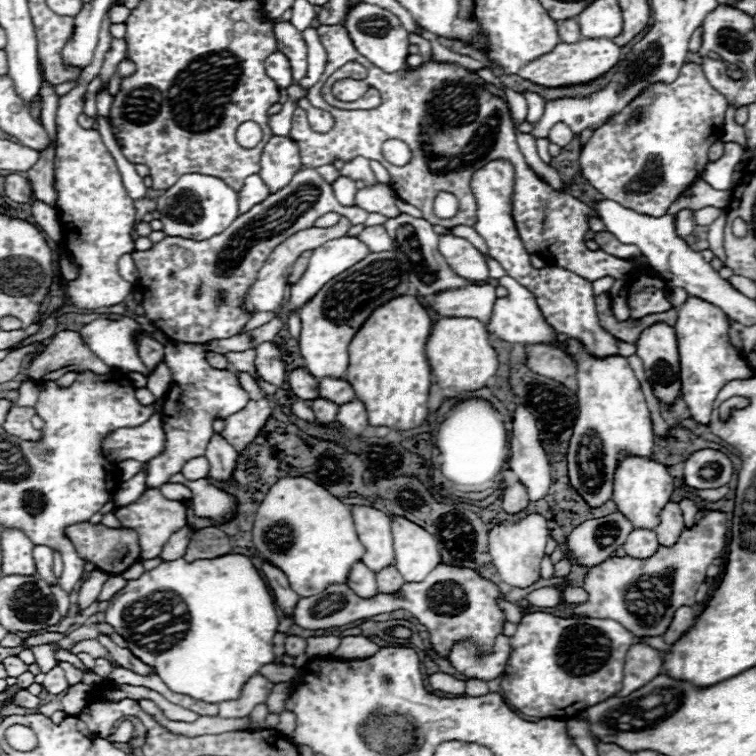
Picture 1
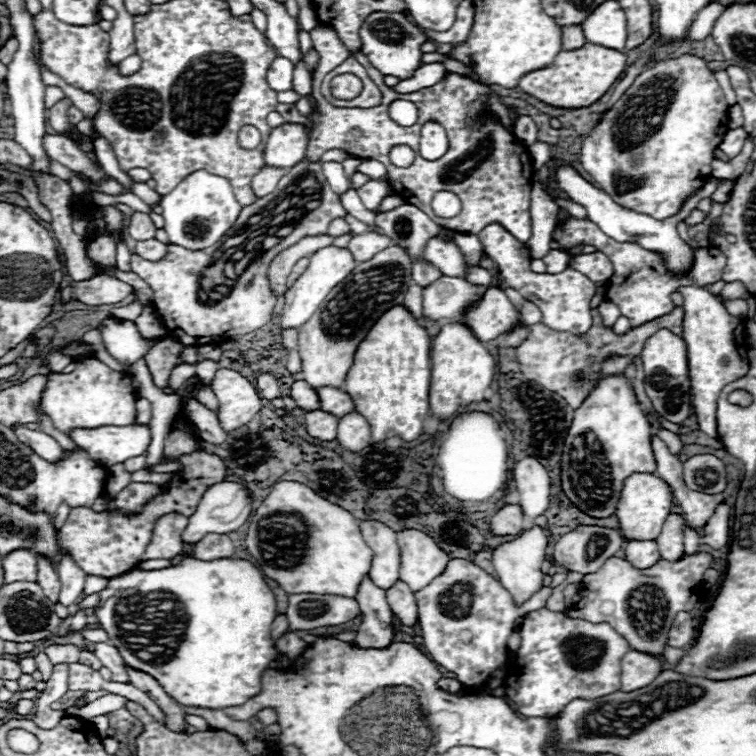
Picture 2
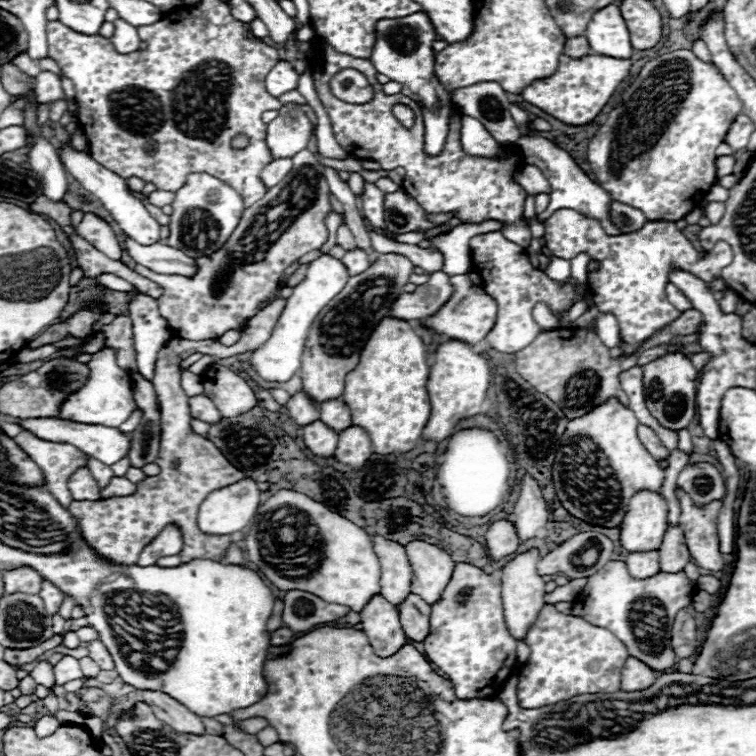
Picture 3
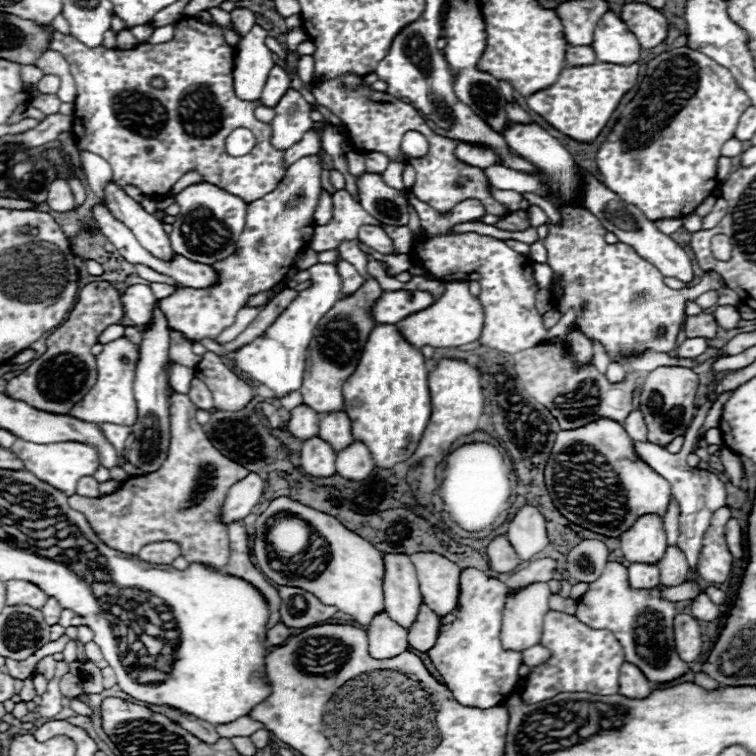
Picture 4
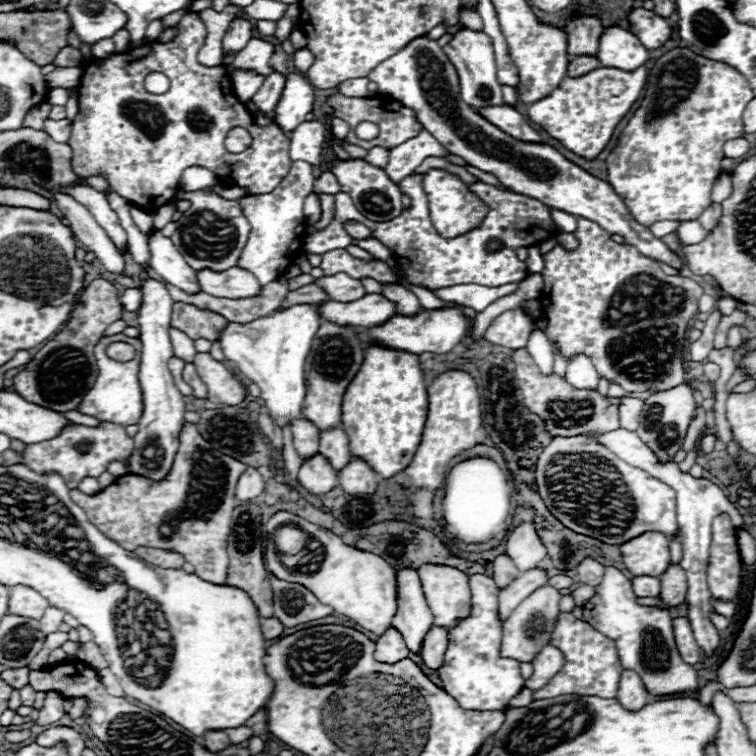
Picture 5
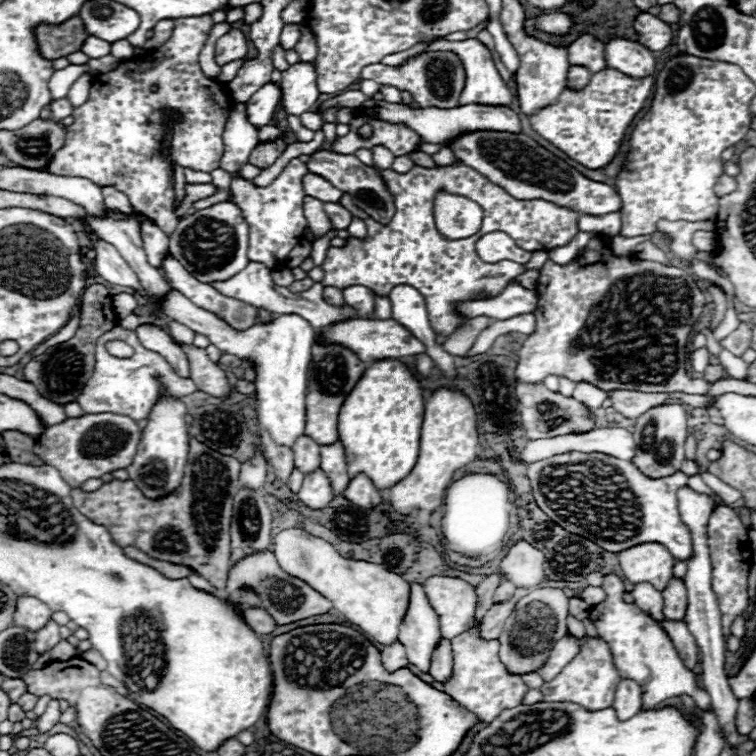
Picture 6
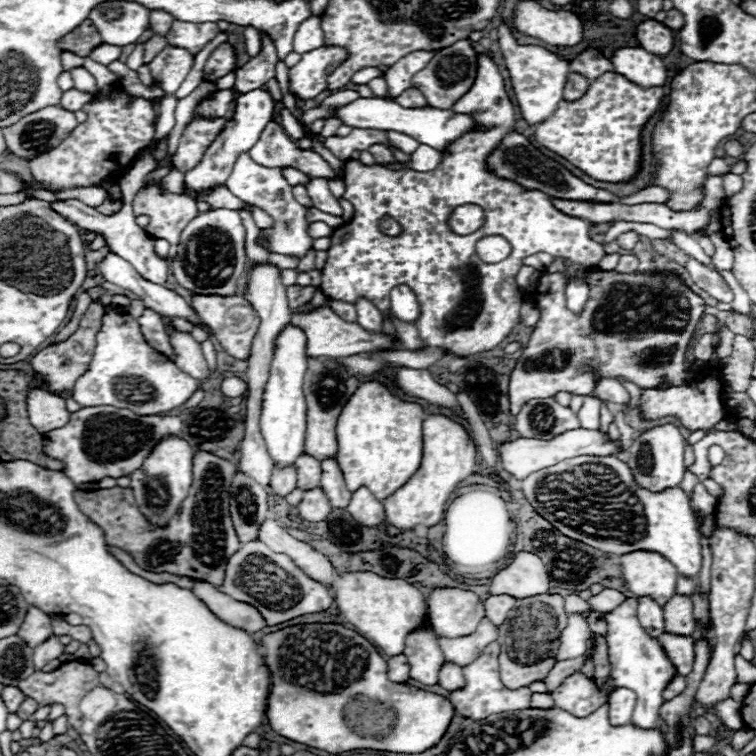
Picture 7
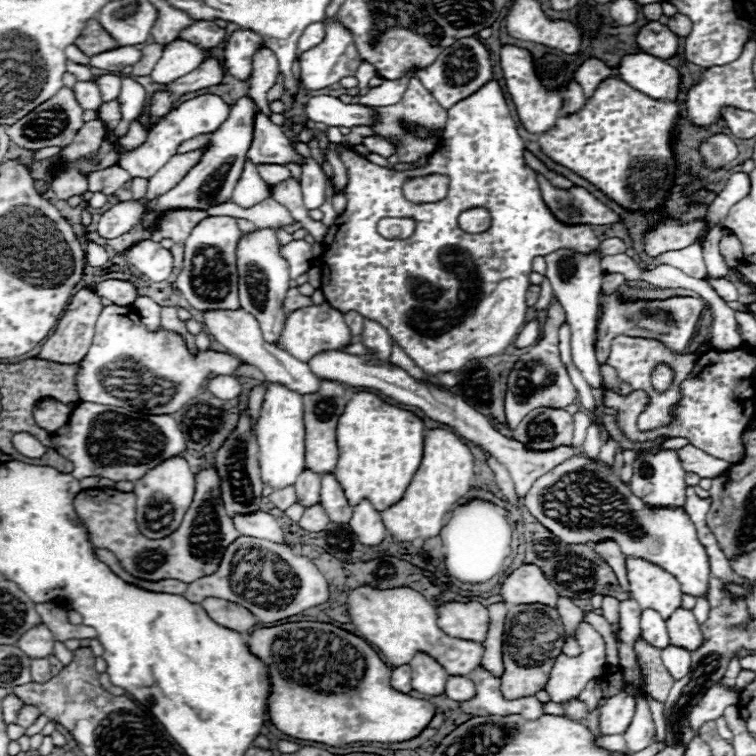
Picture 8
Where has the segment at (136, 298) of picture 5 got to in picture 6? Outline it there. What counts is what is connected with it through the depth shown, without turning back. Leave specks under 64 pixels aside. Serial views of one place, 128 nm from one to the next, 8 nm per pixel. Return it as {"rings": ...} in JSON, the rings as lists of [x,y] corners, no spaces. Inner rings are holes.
{"rings":[[[116,294],[112,296],[112,306],[114,306],[114,312],[118,318],[124,318],[128,314],[132,314],[136,310],[136,298],[132,294]]]}

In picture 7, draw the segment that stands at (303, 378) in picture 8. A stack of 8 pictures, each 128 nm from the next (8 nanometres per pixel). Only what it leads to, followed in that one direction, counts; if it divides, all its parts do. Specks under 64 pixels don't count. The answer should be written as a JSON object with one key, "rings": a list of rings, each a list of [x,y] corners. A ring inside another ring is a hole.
{"rings":[[[192,296],[192,308],[198,312],[202,322],[212,330],[214,338],[220,342],[224,352],[228,352],[230,356],[234,356],[238,360],[248,360],[250,358],[252,340],[254,340],[254,336],[258,332],[260,320],[258,320],[254,308],[242,296],[234,296],[234,298]]]}

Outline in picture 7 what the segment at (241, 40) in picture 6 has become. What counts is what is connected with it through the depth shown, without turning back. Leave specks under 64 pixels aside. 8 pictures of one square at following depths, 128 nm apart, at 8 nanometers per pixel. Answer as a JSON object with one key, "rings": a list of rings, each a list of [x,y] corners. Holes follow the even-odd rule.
{"rings":[[[226,42],[222,46],[218,46],[210,58],[206,60],[206,66],[204,66],[204,78],[208,82],[216,82],[218,78],[226,76],[230,70],[234,70],[234,60],[236,60],[236,54],[234,54],[234,48]]]}

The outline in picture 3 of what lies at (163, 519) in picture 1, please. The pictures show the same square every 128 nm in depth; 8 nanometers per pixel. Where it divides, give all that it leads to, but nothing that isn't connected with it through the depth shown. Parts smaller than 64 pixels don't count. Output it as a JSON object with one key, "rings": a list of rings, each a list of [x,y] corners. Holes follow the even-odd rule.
{"rings":[[[112,478],[110,482],[108,482],[108,486],[106,488],[102,488],[100,490],[100,494],[102,494],[102,498],[106,498],[106,496],[128,496],[128,494],[132,494],[136,490],[136,484],[134,482],[130,482],[130,480],[126,480],[126,478]],[[166,526],[166,530],[162,530],[162,534],[158,534],[158,538],[154,538],[154,542],[150,542],[140,558],[138,564],[140,566],[154,566],[160,558],[164,556],[176,556],[182,550],[182,534],[178,528],[174,526]]]}

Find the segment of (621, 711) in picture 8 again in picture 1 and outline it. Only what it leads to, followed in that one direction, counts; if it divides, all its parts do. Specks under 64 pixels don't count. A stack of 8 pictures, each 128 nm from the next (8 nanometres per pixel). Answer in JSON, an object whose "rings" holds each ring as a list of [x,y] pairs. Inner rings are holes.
{"rings":[[[634,644],[626,652],[624,662],[624,682],[618,696],[628,696],[630,692],[642,688],[662,670],[662,654],[646,644]]]}

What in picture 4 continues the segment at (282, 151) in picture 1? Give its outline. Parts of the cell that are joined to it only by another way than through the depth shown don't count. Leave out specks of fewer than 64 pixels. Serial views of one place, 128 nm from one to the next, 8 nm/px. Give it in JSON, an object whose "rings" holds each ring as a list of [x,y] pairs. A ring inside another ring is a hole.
{"rings":[[[290,88],[282,96],[282,102],[278,102],[278,106],[274,110],[276,110],[276,116],[270,122],[270,126],[272,126],[272,144],[280,150],[286,150],[292,144],[296,144],[302,138],[302,134],[306,130],[310,130],[312,124],[314,124],[310,120],[312,106],[294,88]]]}

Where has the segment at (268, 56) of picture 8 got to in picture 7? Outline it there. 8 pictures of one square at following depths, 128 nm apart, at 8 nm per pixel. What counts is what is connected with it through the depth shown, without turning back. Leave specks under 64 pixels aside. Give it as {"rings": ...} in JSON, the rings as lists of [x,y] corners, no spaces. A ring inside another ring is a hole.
{"rings":[[[246,28],[246,30],[244,30],[244,44],[246,44],[246,54],[248,54],[250,58],[258,56],[258,54],[262,52],[262,38],[260,38],[258,30]]]}

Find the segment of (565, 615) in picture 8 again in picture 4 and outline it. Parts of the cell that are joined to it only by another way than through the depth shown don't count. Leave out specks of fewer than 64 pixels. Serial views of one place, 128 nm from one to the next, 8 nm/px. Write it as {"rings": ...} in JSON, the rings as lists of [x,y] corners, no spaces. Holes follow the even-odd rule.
{"rings":[[[540,644],[524,650],[522,656],[524,656],[524,664],[530,666],[530,668],[532,666],[542,666],[542,664],[546,664],[550,660],[550,652],[546,648],[542,648]]]}

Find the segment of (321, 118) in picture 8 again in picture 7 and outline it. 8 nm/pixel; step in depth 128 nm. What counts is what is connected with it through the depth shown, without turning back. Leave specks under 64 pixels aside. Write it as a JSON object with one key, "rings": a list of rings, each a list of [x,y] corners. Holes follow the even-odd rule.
{"rings":[[[358,98],[346,106],[340,106],[334,118],[350,128],[370,128],[370,130],[394,130],[406,136],[412,136],[420,144],[426,144],[436,150],[444,150],[454,138],[464,134],[474,126],[474,120],[466,114],[454,114],[452,110],[438,108],[402,108],[396,102],[386,102],[384,98]]]}

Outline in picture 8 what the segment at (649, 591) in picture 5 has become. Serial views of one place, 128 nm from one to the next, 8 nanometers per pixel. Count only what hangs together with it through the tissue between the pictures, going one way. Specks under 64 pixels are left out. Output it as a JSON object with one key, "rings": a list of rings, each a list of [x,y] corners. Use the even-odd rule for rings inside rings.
{"rings":[[[642,610],[642,614],[640,614],[640,630],[642,630],[644,640],[648,644],[656,646],[658,650],[670,646],[668,632],[666,632],[666,622],[662,620],[662,616],[656,610]]]}

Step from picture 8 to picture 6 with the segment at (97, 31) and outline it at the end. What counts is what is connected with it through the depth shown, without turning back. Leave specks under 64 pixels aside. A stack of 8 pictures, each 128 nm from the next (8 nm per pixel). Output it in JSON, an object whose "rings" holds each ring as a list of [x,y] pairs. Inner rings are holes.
{"rings":[[[70,18],[70,22],[64,22],[62,26],[40,26],[36,34],[40,52],[52,60],[78,52],[90,36],[80,18]]]}

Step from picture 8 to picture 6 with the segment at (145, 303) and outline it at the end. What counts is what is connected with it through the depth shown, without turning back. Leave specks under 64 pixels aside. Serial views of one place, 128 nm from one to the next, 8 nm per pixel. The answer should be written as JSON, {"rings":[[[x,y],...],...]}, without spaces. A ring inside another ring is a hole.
{"rings":[[[146,322],[146,324],[142,324],[142,326],[136,328],[136,336],[138,336],[138,340],[142,342],[144,348],[148,348],[152,352],[158,352],[160,356],[164,356],[170,362],[170,366],[180,376],[184,376],[184,378],[188,376],[188,358],[186,358],[186,354],[182,352],[182,348],[172,340],[172,336],[166,330],[158,328],[152,322]]]}

